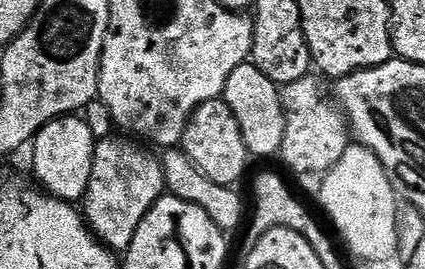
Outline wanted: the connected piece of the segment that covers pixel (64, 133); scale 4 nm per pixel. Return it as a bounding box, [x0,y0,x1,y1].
[31,116,97,202]

